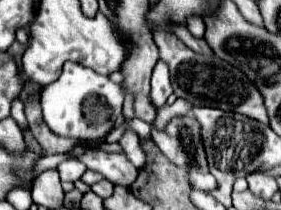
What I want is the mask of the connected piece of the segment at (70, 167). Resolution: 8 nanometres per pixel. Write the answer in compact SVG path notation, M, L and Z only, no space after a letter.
M65 160L59 164L61 180L67 180L67 182L77 182L85 170L87 170L85 164L81 164L79 160Z

